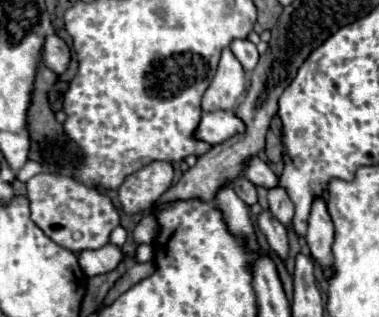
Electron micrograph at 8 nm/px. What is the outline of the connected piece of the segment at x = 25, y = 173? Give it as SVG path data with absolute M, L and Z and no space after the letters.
M26 161L26 165L18 171L18 179L20 179L20 181L28 181L30 177L34 177L34 175L40 173L40 171L42 171L40 163L36 163L36 161Z

